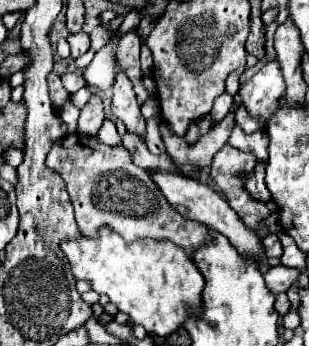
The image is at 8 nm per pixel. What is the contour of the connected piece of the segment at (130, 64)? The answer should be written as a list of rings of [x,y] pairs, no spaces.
[[[133,31],[123,33],[115,47],[115,63],[119,69],[123,69],[127,73],[129,81],[135,87],[137,99],[145,101],[149,95],[143,87],[143,71],[141,71],[141,63],[139,63],[139,51],[141,51],[141,41],[139,41],[137,33],[133,33]]]

